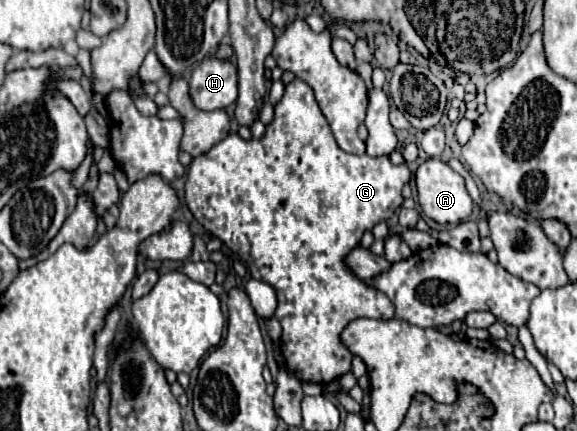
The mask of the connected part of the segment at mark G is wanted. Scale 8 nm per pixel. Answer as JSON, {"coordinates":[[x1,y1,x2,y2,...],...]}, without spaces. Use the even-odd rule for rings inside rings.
{"coordinates":[[295,79,291,81,287,87,285,87,285,93,281,97,281,101,275,105,275,117,273,121,269,123,267,135,263,135,261,139,241,139,237,133,229,133,223,141,219,141,217,145,211,147,211,151,195,157,189,165,189,173,187,173,187,181,185,181,185,203,189,207,189,211,195,215,195,219,209,231,213,233,215,237,219,237,231,251,235,251,247,265,251,277,255,279,261,279,265,283,269,283,275,293,277,293,277,311,275,311,275,317,281,321,281,327,283,327,283,335,281,335,281,353,285,357,285,369,289,371,289,375,293,375,295,379,299,381,311,381,311,383,319,383,319,385,325,385,325,383,331,383,335,379,339,379,343,373,351,371,351,351,347,351,345,343,341,341,341,331,353,321,353,319,359,319,359,317,371,317,371,319,393,319,395,317,395,307,393,303,381,293,377,291,375,287,371,287,369,283,361,281,355,273,351,273,351,269,347,267,345,263,345,257,355,249,359,247,361,243,361,237,365,231,371,231,377,223,381,221,387,221,401,205,403,205,403,195,401,195,401,189,403,185,411,179,411,171,407,169,407,165,393,165,389,157,369,157,369,155,351,155,351,153,345,153,343,149,339,149,339,145,335,143,335,137,331,133,331,127,325,119,325,115,321,113,317,101,315,101,315,95,313,95,313,89,301,81,301,79]]}

